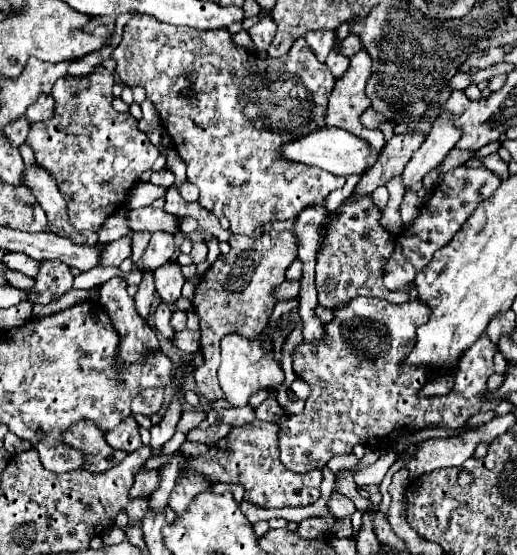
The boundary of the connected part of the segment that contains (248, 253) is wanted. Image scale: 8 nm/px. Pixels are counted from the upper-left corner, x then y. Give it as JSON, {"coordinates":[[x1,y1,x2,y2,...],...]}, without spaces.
{"coordinates":[[293,219,277,221,273,225,261,225,251,237,233,235,229,239,231,251,219,255,211,269,199,281,193,307,201,319,201,353,215,355,219,341,227,333,239,333,243,337,259,337,273,313,273,289,283,283,285,269,297,257,297,239,293,233]]}

